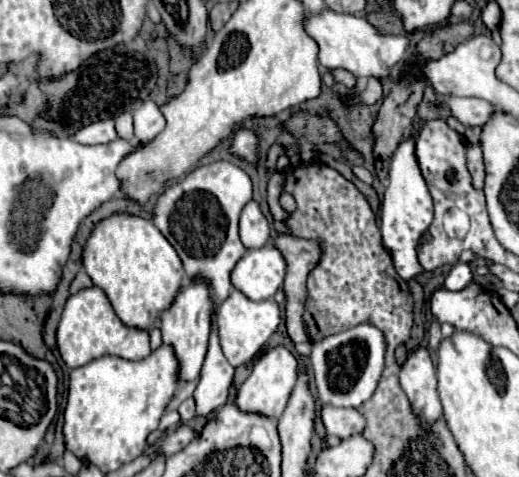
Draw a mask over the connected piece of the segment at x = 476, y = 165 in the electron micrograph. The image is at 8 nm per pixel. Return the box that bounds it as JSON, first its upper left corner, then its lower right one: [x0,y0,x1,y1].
[465,143,483,189]

